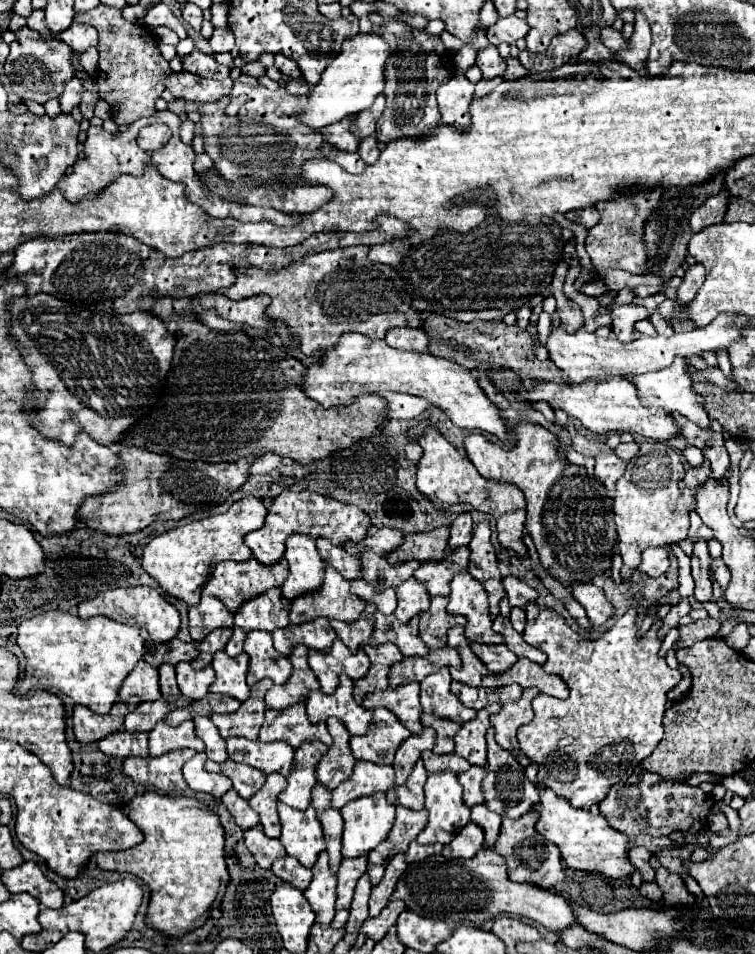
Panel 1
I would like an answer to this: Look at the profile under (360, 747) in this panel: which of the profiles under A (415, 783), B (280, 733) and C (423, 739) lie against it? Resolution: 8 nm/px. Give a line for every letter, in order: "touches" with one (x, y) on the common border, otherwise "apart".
A: apart
B: apart
C: touches (397, 747)

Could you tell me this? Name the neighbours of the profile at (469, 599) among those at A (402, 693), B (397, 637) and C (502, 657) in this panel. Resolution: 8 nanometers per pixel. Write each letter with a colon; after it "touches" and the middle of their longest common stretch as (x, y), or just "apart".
A: apart
B: apart
C: touches (485, 643)

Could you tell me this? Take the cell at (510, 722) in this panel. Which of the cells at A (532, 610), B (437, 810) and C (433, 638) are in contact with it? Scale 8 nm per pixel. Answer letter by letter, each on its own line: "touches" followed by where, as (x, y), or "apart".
A: touches (521, 725)
B: apart
C: apart

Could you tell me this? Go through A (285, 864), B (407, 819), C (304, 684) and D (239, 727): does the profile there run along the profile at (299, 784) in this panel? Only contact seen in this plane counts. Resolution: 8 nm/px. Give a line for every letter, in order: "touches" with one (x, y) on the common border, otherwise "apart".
A: apart
B: apart
C: apart
D: apart

